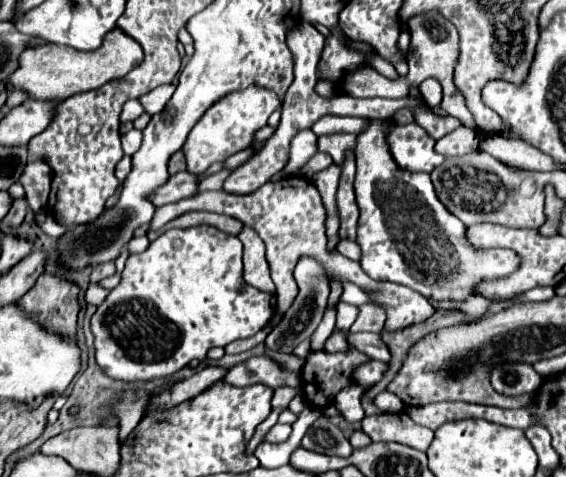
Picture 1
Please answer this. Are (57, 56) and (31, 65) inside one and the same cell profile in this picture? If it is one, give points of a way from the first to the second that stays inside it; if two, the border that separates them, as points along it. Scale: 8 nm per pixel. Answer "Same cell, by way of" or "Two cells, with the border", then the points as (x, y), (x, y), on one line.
Same cell, by way of (45, 67)

